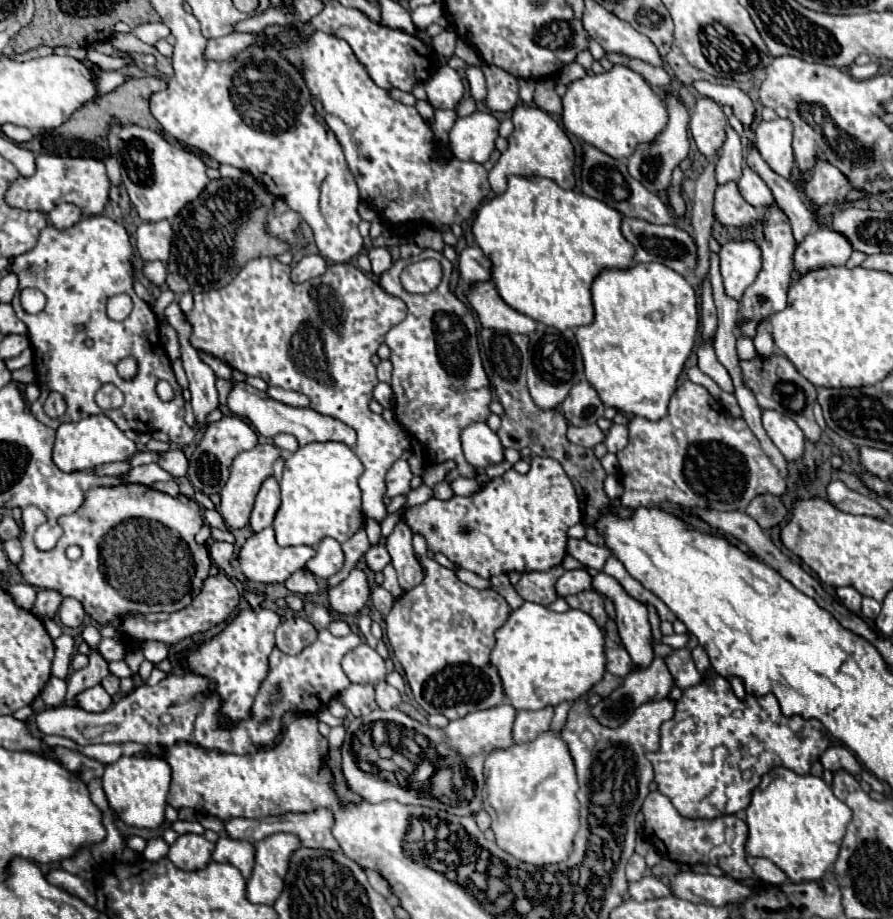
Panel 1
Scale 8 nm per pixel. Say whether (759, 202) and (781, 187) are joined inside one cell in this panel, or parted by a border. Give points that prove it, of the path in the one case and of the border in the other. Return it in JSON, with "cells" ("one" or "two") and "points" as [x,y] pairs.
{"cells":"two","points":[[745,162],[763,178],[769,190],[773,193],[774,201]]}

